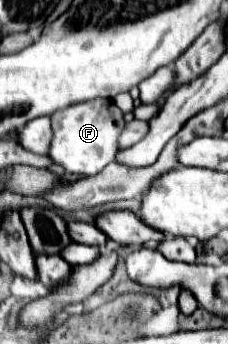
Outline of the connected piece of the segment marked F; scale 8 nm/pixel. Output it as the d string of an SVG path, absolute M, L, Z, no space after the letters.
M92 99L84 103L76 103L52 113L52 145L50 157L54 163L62 165L66 173L92 177L100 173L108 163L114 161L114 153L118 153L118 135L124 127L122 111L114 105L112 99Z

